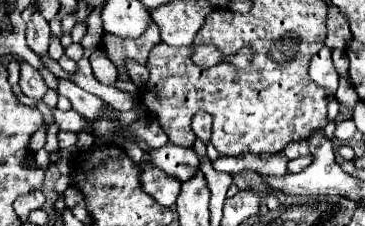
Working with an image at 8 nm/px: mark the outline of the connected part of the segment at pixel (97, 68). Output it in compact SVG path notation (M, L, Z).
M94 51L90 55L90 65L92 65L92 71L94 71L94 77L104 83L104 85L110 85L114 87L116 85L116 77L118 77L118 71L114 71L114 65L102 55L102 51Z

